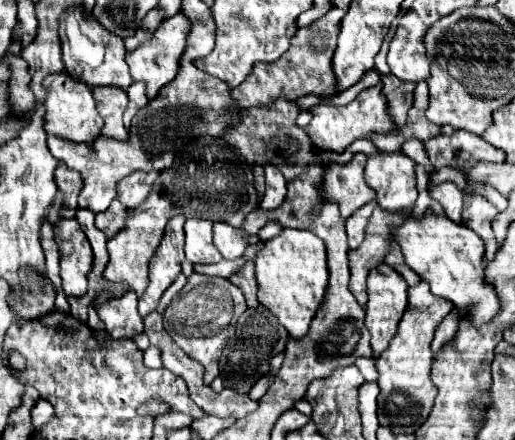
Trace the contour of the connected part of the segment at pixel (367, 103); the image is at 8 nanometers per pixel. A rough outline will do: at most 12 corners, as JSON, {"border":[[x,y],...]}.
{"border":[[380,84],[350,104],[310,108],[312,142],[342,154],[354,140],[390,134]]}

